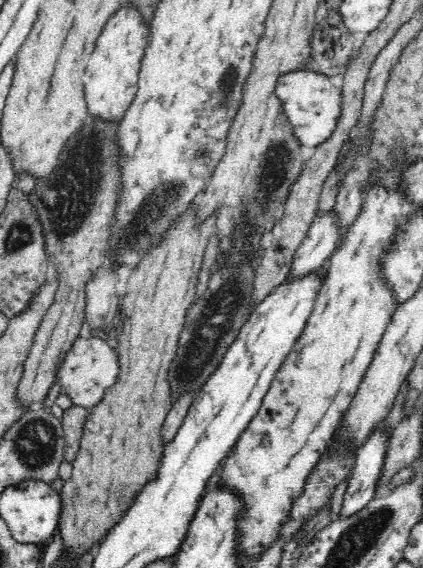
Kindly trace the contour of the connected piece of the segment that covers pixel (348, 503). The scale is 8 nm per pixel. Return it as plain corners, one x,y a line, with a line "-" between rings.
384,418
356,449
356,466
343,497
340,515
358,512
368,500
376,496
377,485
382,483
386,453
392,440
393,428

